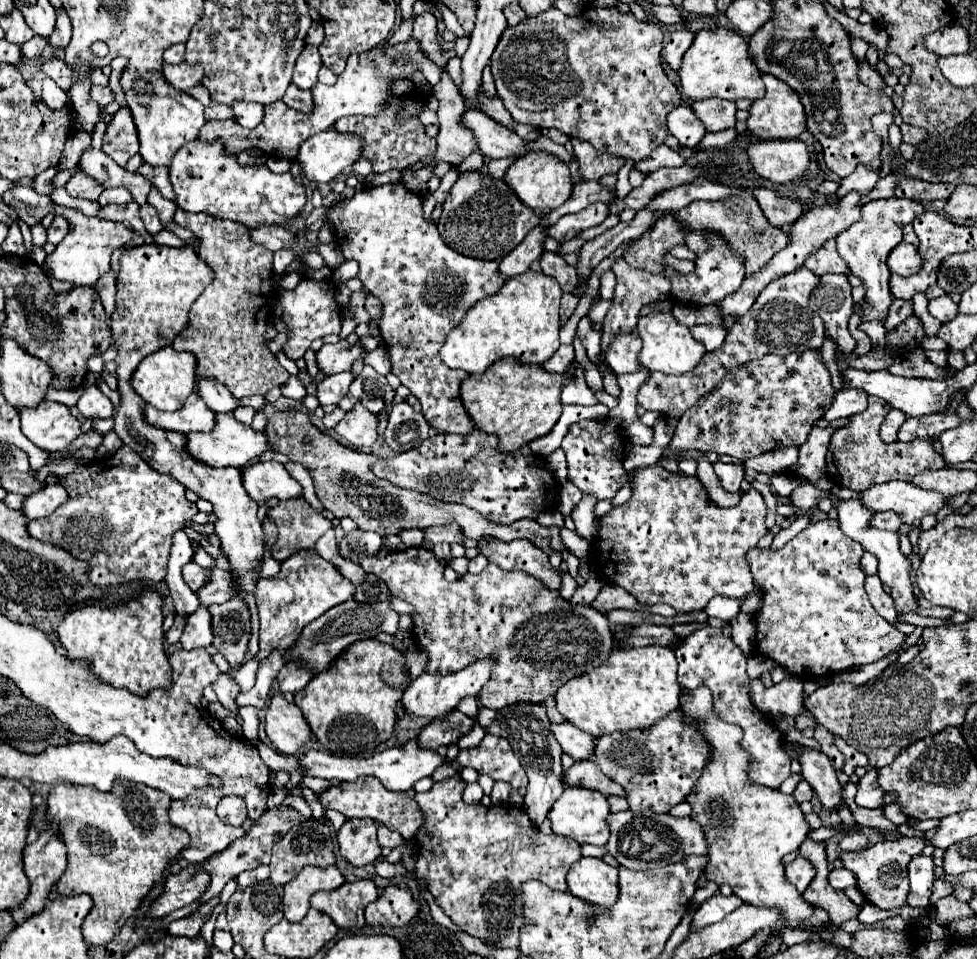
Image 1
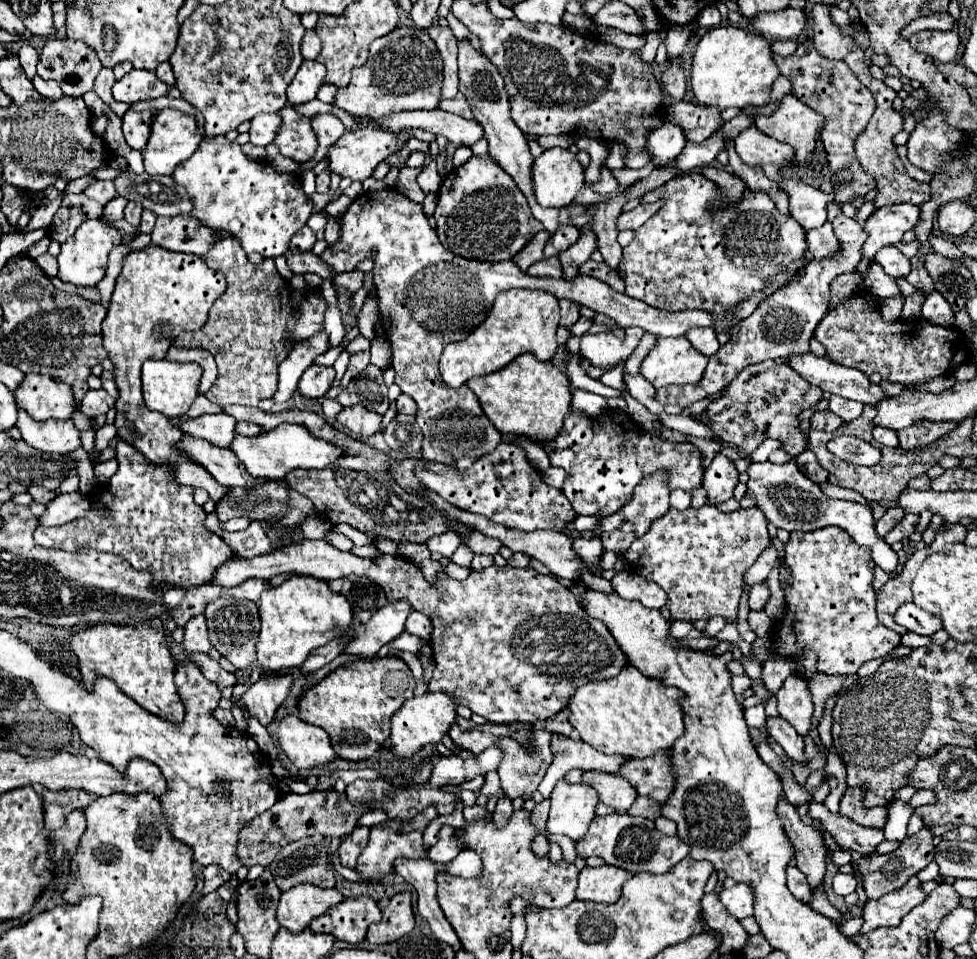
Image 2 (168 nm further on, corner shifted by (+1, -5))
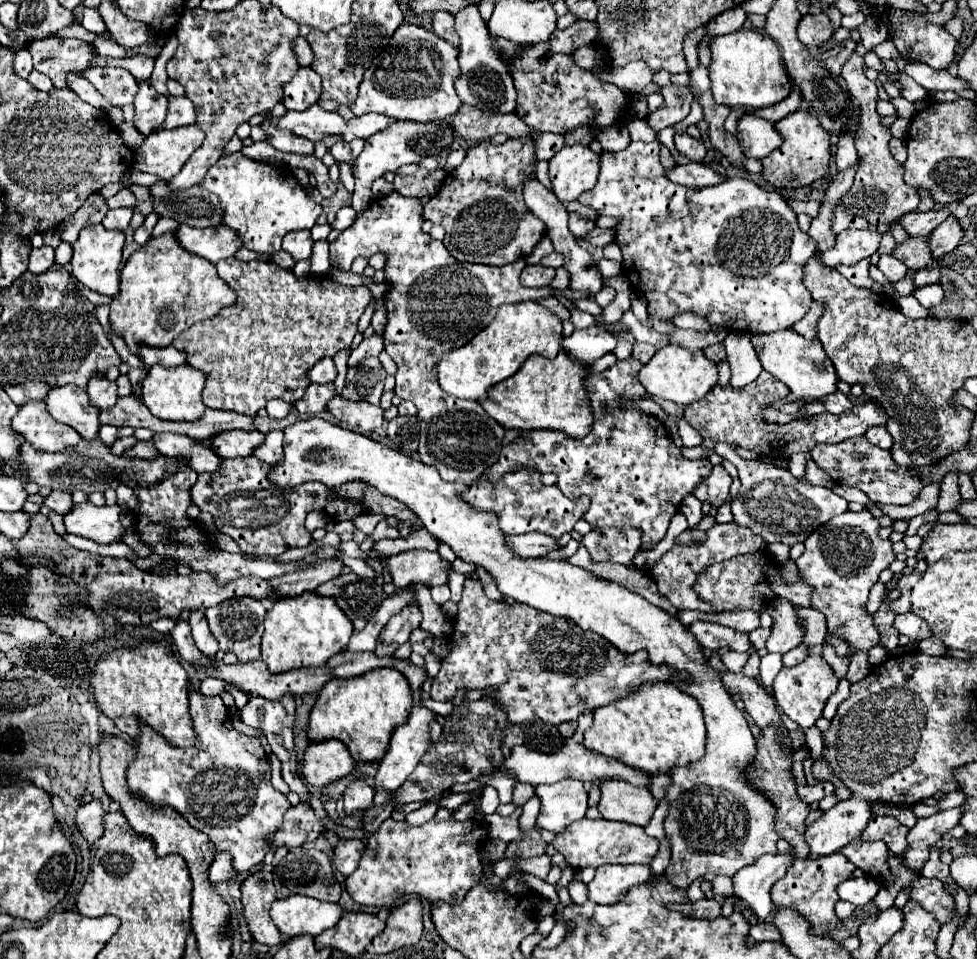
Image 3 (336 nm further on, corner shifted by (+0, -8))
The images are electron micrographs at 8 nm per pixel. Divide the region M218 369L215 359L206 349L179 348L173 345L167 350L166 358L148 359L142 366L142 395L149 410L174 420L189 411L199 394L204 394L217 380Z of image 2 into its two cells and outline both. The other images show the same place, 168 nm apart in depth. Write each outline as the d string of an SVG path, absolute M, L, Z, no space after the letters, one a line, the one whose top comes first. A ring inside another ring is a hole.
M173 345L167 350L167 361L198 364L203 369L203 376L200 380L199 394L204 394L213 386L217 380L218 369L215 359L206 349L179 348Z
M167 358L144 361L142 366L142 395L145 406L173 421L174 418L187 413L199 395L201 376L203 376L203 369L198 364L171 362L167 361Z

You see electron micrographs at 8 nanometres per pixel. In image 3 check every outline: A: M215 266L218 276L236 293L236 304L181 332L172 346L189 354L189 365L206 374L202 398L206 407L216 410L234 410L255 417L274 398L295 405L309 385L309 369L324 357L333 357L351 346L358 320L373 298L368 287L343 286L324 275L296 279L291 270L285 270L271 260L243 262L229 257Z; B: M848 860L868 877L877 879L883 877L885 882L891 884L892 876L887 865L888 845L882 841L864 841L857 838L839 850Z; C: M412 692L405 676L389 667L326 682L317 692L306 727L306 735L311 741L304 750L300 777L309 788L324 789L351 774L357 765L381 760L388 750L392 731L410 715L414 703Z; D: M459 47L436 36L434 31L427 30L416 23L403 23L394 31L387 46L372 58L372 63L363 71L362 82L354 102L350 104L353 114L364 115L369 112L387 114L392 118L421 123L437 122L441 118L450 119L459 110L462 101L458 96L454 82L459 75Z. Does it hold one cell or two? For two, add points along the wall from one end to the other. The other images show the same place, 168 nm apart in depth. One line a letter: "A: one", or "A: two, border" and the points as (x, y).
A: one
B: one
C: two, border (310, 741), (320, 741), (331, 737), (338, 739), (347, 749), (356, 765)
D: one

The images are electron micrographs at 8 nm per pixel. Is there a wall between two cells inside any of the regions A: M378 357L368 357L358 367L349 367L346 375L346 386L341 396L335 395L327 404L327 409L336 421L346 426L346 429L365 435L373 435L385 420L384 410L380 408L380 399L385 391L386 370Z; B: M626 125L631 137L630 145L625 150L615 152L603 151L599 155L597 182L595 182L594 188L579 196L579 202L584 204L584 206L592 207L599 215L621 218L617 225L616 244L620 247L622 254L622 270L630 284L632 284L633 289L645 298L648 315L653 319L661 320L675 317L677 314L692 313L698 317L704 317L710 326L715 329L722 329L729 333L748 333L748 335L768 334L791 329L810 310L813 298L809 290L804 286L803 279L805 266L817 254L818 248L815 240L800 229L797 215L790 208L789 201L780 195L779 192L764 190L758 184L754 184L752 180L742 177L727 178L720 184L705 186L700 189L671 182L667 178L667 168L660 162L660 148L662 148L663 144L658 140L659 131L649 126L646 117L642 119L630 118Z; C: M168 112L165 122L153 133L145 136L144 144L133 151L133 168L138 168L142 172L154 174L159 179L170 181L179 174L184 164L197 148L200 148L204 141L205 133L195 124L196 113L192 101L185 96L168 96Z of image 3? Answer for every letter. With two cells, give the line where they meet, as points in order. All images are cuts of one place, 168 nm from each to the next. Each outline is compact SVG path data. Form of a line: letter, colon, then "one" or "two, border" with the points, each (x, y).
A: two, border (340, 396), (354, 401), (365, 400), (379, 406)
B: one
C: two, border (194, 123), (175, 127), (156, 130)

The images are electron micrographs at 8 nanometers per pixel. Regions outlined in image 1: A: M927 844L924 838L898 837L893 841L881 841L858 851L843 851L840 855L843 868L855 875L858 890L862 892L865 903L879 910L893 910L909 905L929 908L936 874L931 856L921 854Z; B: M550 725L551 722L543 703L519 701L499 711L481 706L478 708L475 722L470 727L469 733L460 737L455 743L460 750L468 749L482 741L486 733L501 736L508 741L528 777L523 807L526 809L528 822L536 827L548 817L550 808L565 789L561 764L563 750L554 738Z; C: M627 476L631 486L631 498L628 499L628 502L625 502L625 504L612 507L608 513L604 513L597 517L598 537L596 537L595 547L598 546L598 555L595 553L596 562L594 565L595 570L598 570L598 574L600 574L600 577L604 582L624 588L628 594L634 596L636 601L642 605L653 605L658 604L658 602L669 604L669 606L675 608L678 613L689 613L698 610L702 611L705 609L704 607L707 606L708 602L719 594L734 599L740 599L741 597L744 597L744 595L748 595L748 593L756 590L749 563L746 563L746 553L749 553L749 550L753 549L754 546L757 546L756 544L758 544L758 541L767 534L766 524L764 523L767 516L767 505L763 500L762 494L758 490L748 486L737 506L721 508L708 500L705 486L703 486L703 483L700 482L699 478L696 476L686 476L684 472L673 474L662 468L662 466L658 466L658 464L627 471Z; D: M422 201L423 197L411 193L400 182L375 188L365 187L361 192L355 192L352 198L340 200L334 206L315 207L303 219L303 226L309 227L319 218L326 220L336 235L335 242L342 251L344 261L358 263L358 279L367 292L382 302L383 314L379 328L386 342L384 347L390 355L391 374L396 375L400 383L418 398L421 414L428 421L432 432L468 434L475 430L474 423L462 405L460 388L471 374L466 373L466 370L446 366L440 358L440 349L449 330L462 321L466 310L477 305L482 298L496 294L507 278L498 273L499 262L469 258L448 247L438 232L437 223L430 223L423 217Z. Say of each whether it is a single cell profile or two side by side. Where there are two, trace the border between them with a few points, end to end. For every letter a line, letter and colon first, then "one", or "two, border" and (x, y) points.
A: two, border (920, 854), (918, 853), (908, 863), (909, 891), (906, 899), (907, 904)
B: two, border (498, 711), (496, 713), (498, 715), (486, 727), (475, 721)
C: one
D: one

